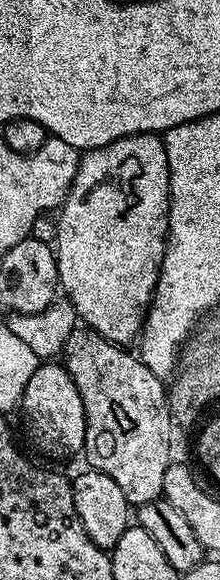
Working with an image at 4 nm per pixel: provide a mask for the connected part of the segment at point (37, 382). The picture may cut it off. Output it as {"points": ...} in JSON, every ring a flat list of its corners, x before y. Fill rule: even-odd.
{"points":[[39,364,32,372,32,380,24,388,20,414,26,417,26,430,38,441,38,446,54,458,66,458,86,445,86,413,80,392,66,371,65,365]]}

